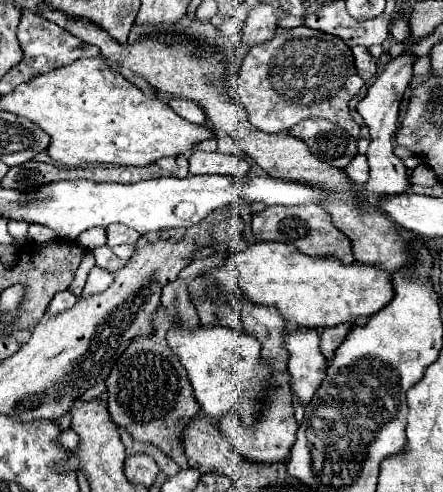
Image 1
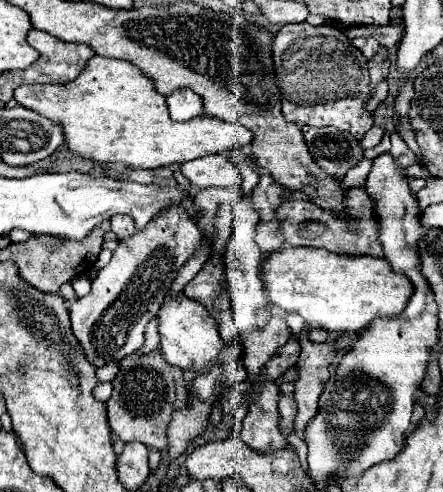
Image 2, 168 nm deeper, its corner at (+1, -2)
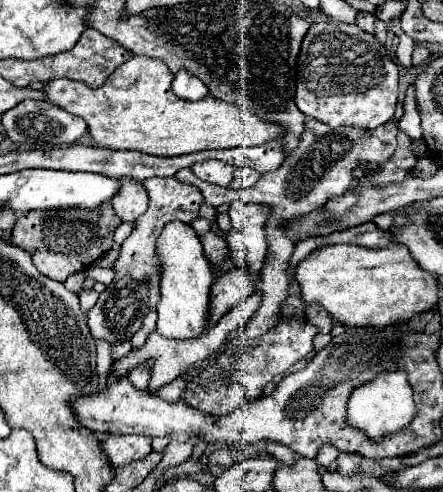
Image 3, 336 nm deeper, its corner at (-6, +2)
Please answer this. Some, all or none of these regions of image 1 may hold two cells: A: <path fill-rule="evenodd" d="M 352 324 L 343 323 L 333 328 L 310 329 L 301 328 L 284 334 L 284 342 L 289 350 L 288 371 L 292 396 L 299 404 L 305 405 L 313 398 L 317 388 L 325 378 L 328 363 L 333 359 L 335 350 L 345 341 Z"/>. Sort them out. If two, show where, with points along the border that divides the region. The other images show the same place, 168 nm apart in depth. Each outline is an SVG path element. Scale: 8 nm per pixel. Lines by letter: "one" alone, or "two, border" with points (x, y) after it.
A: two, border (321, 330), (319, 332), (318, 349), (328, 362)

